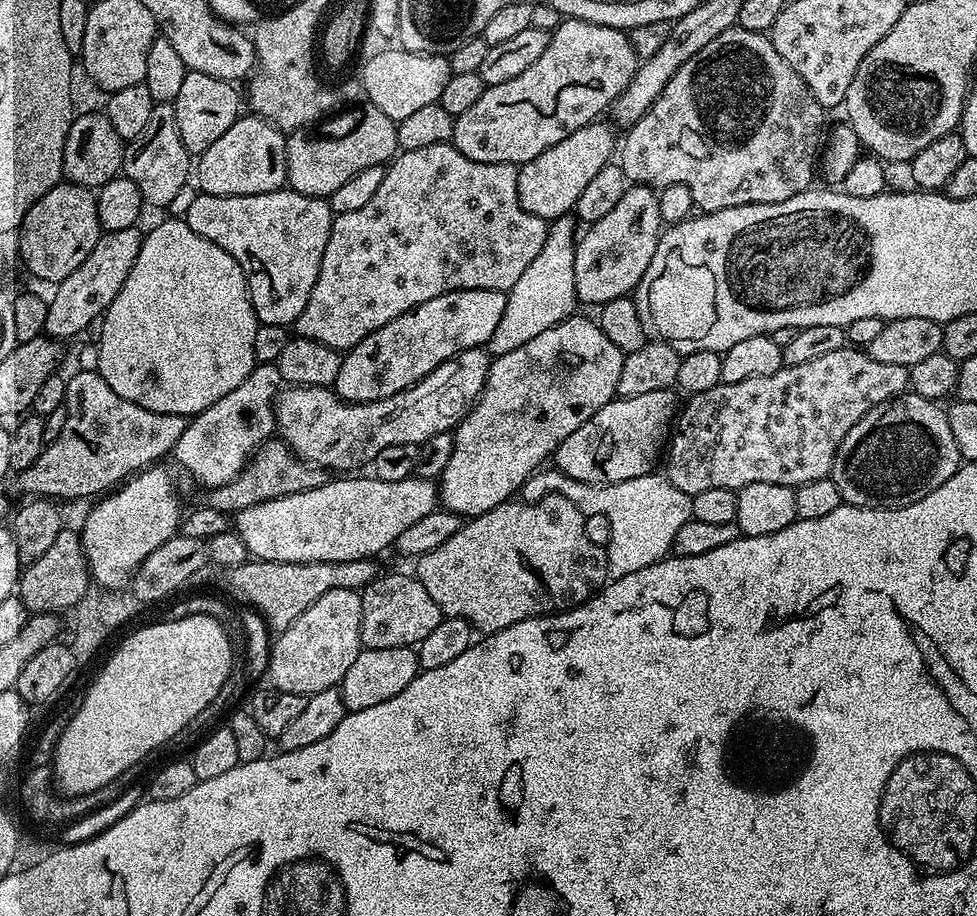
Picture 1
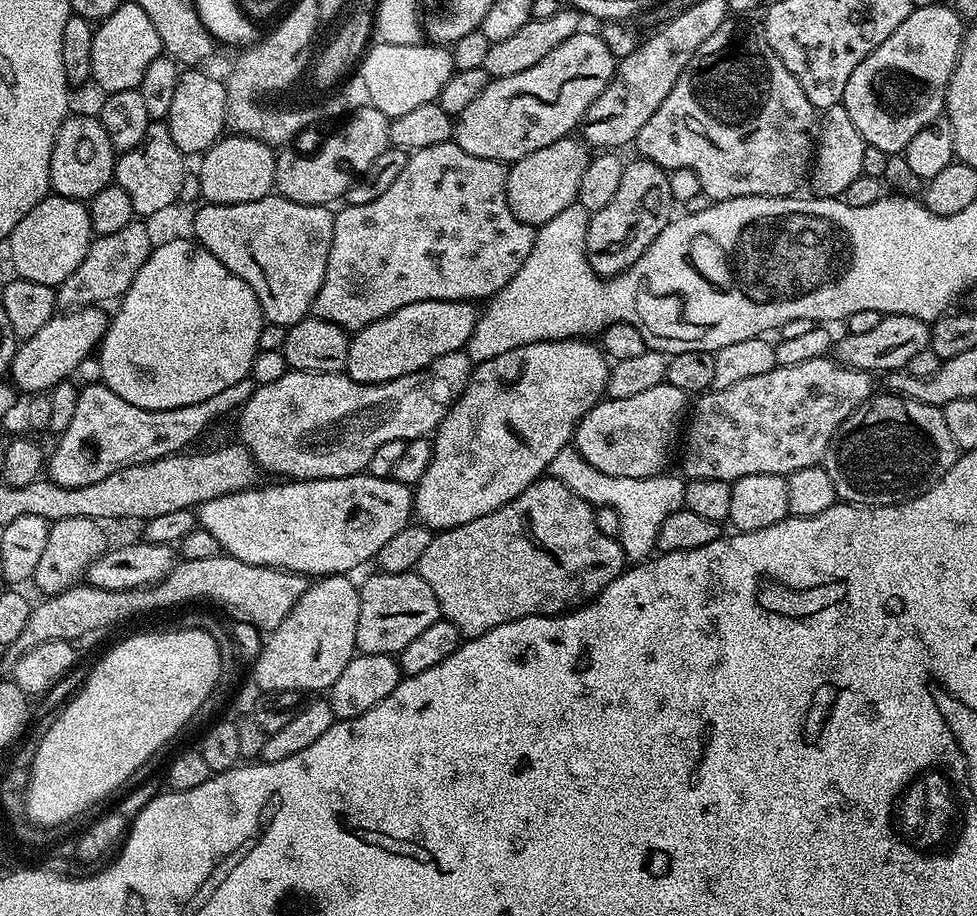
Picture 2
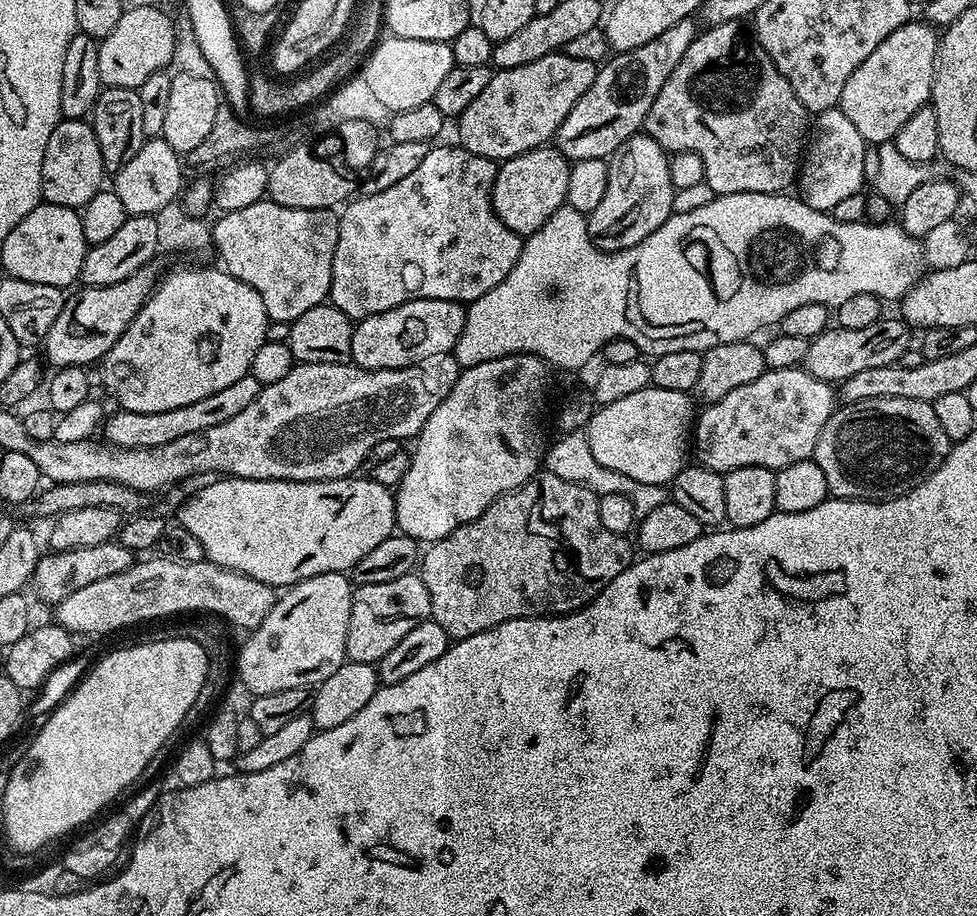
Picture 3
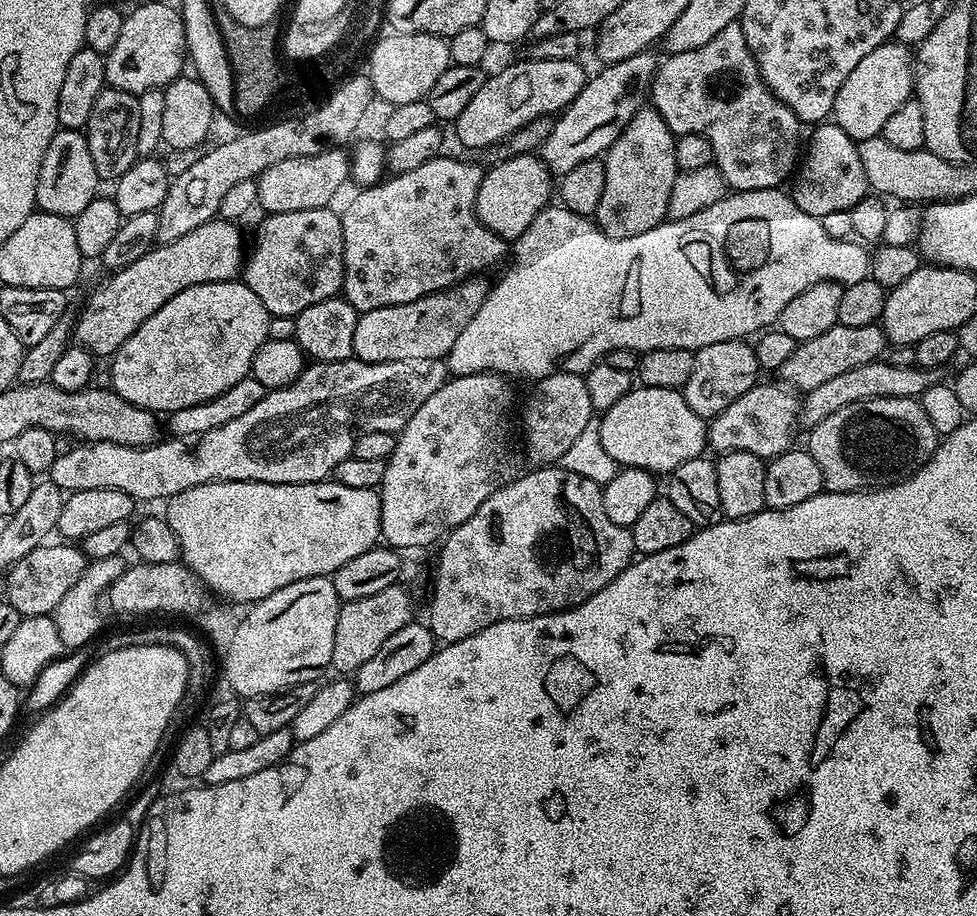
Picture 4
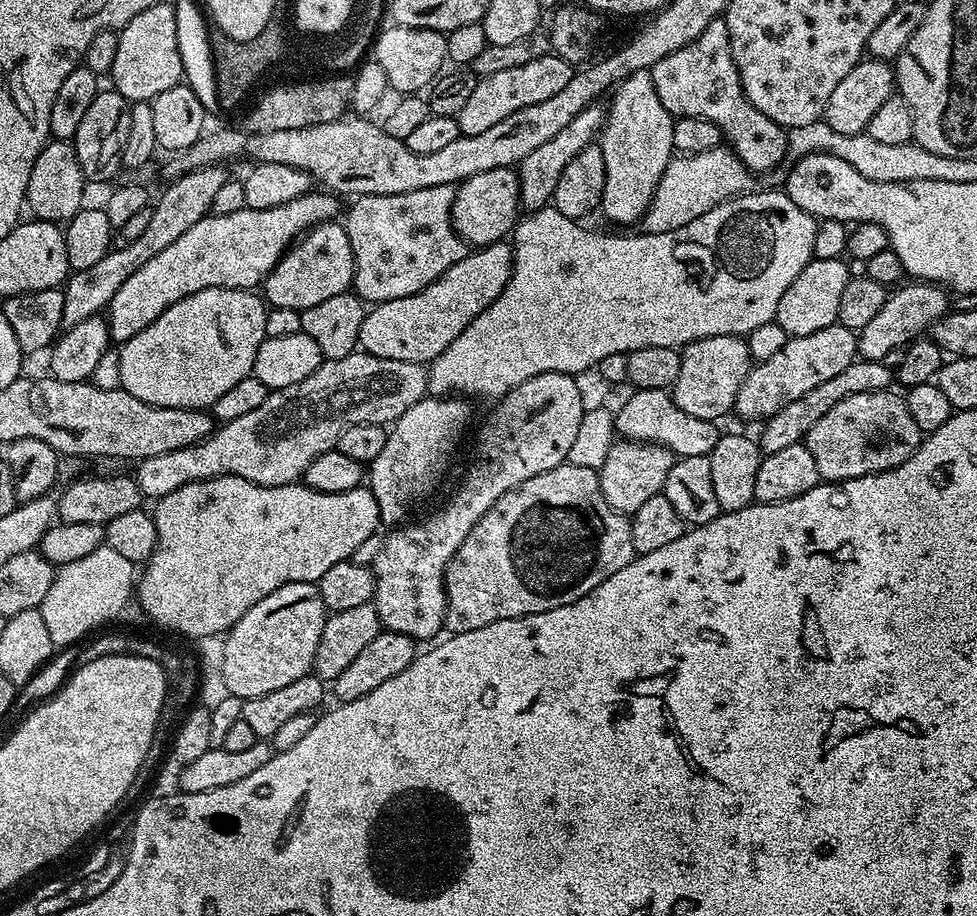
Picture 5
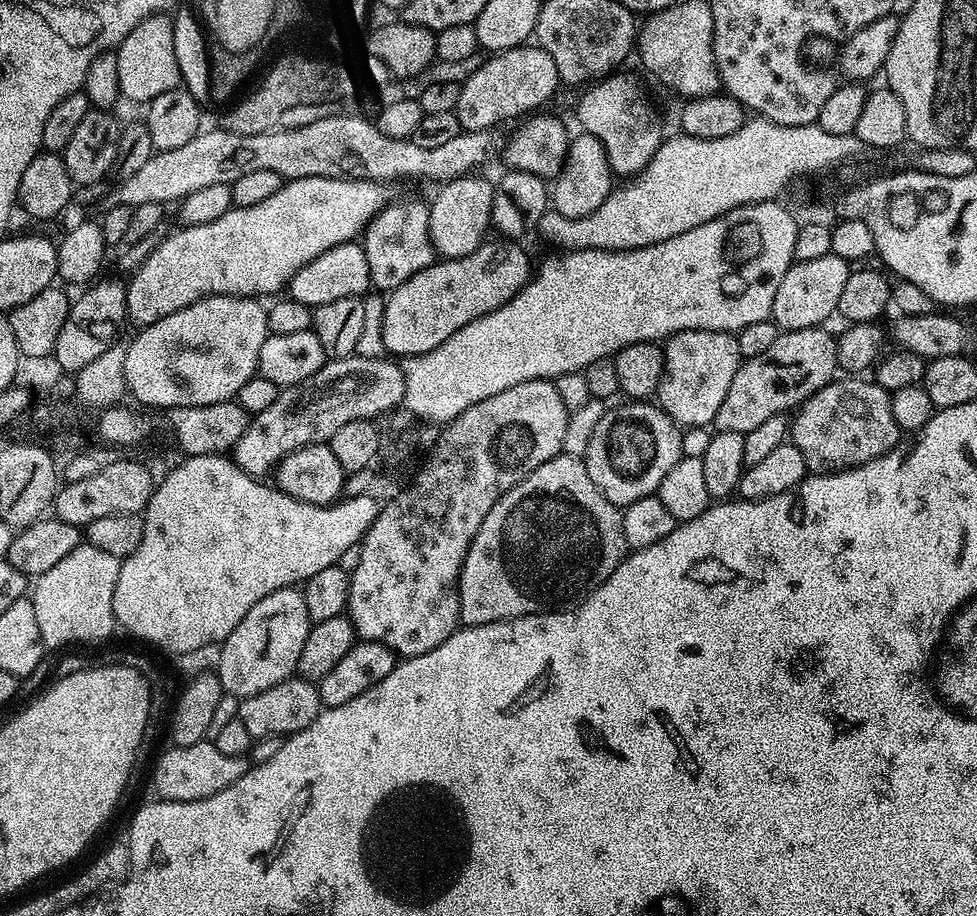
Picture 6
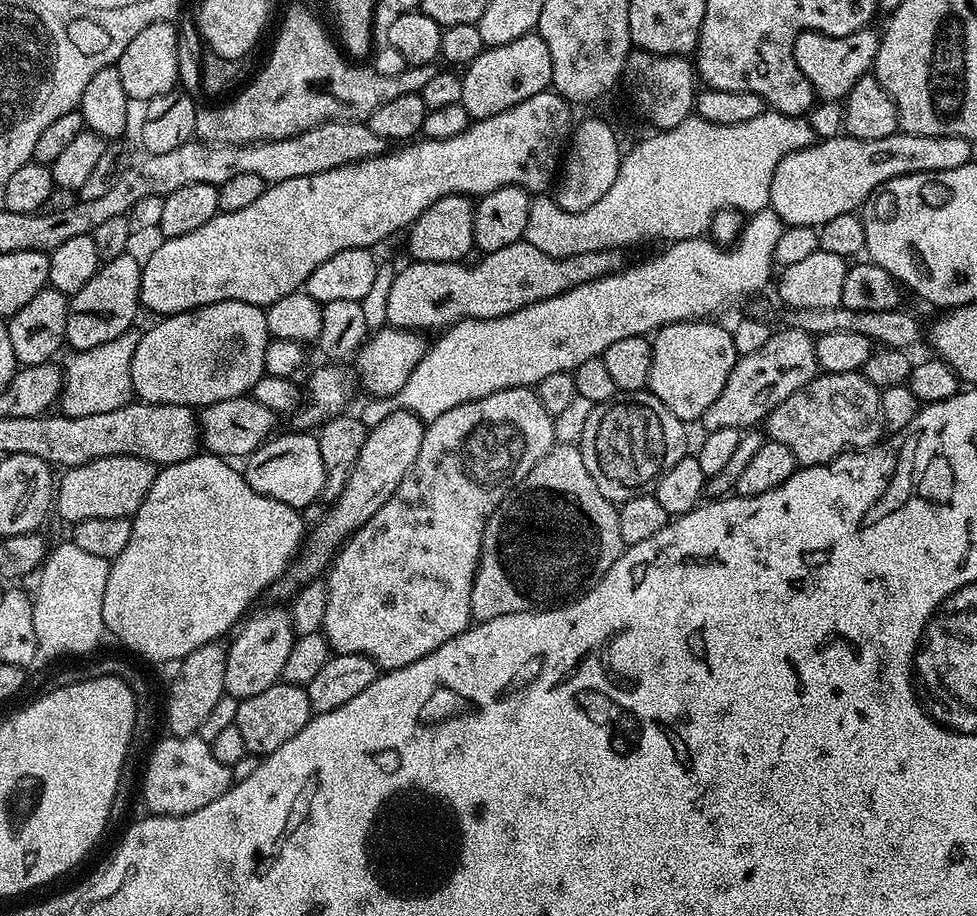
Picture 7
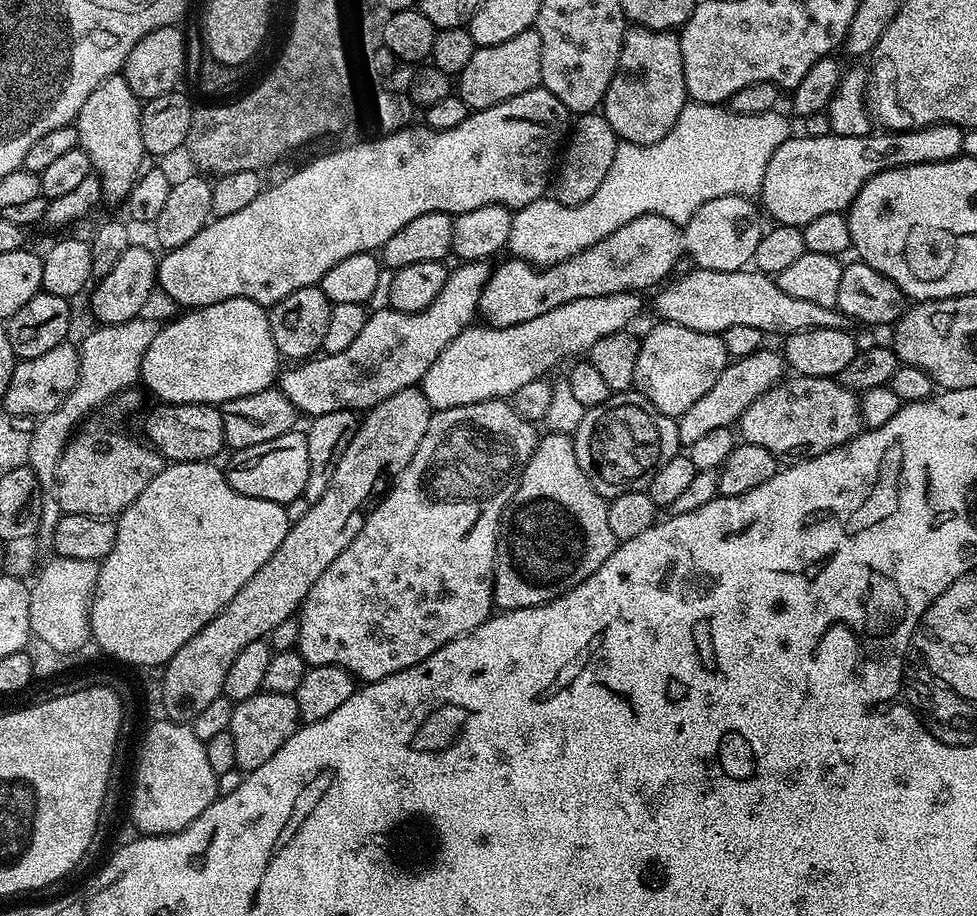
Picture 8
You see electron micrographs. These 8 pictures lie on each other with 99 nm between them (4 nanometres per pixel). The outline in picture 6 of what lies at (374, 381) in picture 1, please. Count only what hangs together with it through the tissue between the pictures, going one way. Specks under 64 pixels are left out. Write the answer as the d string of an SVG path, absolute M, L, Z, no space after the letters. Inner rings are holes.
M512 238L495 239L480 244L478 250L462 258L437 259L426 270L418 270L414 278L406 278L402 286L387 293L384 317L380 320L380 340L386 351L393 352L388 354L400 356L396 358L426 354L442 346L462 326L510 302L514 294L528 285L534 264L528 261L523 246Z

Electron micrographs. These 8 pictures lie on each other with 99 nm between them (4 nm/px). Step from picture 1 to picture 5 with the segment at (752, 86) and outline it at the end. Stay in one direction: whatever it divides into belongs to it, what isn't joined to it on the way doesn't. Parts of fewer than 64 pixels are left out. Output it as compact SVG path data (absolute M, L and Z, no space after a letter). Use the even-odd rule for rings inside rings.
M723 18L710 22L706 30L694 42L682 46L680 50L674 50L662 62L650 69L657 90L658 98L665 106L669 114L675 118L690 116L706 118L708 122L714 122L714 126L720 128L720 135L726 141L727 147L735 152L736 156L753 174L768 172L771 168L779 166L788 156L788 132L780 127L778 122L766 118L762 110L755 108L746 98L742 90L742 82L738 74L738 66L734 66L734 58L730 50L730 34L726 30L726 22Z

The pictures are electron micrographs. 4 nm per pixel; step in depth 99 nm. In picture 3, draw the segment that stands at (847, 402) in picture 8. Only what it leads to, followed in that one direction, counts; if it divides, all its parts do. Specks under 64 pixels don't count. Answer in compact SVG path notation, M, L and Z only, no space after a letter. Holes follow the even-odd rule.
M870 398L837 407L826 426L822 426L822 434L818 434L814 459L818 466L822 466L826 486L835 499L892 500L896 496L905 496L911 488L917 488L930 474L934 474L934 470L938 470L950 454L953 443L953 440L946 438L946 430L942 430L929 401Z

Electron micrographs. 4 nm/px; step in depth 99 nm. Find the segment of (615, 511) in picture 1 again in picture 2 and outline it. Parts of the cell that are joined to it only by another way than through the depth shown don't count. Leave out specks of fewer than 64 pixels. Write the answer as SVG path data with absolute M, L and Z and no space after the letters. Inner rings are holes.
M575 446L563 448L558 450L558 454L554 454L554 462L550 462L547 475L570 486L570 490L574 490L574 494L578 494L578 498L582 498L587 504L618 510L620 523L618 539L625 557L632 562L643 562L653 555L662 522L666 522L670 514L684 507L685 481L679 475L676 477L661 474L650 478L626 478L602 474L602 470L594 470L594 466L590 466L590 462L582 458L582 454Z

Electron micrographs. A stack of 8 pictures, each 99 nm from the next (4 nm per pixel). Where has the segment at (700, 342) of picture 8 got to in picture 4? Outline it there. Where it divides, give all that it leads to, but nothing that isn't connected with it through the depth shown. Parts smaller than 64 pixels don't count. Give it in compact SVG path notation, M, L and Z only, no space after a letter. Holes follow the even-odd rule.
M747 339L714 342L714 346L695 349L694 370L690 370L690 382L686 382L682 390L684 401L694 414L711 418L726 410L730 402L742 398L742 394L754 387L761 376L755 347Z

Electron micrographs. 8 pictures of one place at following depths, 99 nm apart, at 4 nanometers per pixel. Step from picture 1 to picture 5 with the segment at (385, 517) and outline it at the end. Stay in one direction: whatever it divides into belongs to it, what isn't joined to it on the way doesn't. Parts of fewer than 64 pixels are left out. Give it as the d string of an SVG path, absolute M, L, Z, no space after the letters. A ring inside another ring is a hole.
M219 476L213 480L190 482L178 490L174 490L174 494L159 497L155 504L154 519L158 538L156 539L156 549L153 550L151 558L146 561L145 568L148 569L145 570L144 577L141 575L138 580L140 608L158 627L169 628L170 631L177 632L180 636L191 636L191 638L206 635L219 636L227 633L229 628L236 625L238 618L242 618L242 614L246 614L246 610L250 610L250 606L262 602L262 598L266 598L266 594L274 594L274 590L278 590L278 586L286 586L290 582L316 584L322 578L322 574L326 574L326 570L330 570L330 566L355 557L356 551L375 534L376 528L381 527L378 502L374 498L372 489L367 486L346 490L342 494L322 494L303 482L286 486L258 486L254 482L246 482L246 478Z

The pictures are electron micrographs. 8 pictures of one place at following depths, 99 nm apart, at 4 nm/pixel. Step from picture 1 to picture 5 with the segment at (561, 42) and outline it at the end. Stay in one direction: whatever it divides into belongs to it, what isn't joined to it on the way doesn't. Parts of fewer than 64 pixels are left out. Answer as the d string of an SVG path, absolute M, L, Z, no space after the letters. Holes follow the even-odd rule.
M549 54L542 58L534 58L534 62L526 62L522 66L513 66L511 70L498 70L498 74L490 74L477 79L470 98L466 98L466 106L462 106L458 117L460 131L463 135L482 134L482 130L490 130L490 126L502 122L514 110L522 110L522 106L534 106L534 102L543 102L553 94L558 94L570 82L573 65L561 56Z

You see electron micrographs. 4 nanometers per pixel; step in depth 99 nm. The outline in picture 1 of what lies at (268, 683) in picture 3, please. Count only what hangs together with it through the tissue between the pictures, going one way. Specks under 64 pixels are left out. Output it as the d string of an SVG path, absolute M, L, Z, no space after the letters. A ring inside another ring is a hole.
M343 588L322 594L314 606L307 608L287 630L275 637L266 673L271 687L302 697L337 687L362 651L361 626L362 602L357 589Z

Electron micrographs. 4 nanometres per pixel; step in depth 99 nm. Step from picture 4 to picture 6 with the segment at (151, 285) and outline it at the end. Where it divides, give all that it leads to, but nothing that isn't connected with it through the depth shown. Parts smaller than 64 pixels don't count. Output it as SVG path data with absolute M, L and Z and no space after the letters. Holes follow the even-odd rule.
M298 178L297 180L289 180L287 182L281 183L280 189L277 190L274 194L270 194L264 202L258 202L258 206L246 206L245 208L237 208L233 207L226 214L222 214L222 218L214 218L214 222L206 222L206 226L190 226L189 228L185 228L183 226L177 227L177 232L172 232L169 234L165 240L161 239L159 243L157 243L156 249L146 258L146 262L141 268L136 269L135 272L131 273L130 279L127 281L126 287L128 293L126 294L126 310L128 311L128 320L131 323L136 323L136 326L143 326L146 324L152 324L155 320L160 320L164 316L169 316L170 314L174 314L178 310L182 310L188 304L193 304L194 302L198 302L204 296L250 296L253 298L265 298L264 296L271 297L273 294L271 292L276 292L285 287L288 281L292 279L292 275L300 269L306 262L310 262L314 258L318 258L318 254L322 254L326 250L330 250L334 246L338 246L339 244L347 244L349 242L355 241L357 237L363 233L364 229L367 228L368 223L376 217L376 213L380 212L384 209L384 207L390 202L390 195L388 196L388 188L389 185L384 182L373 182L370 180L350 180L347 178Z

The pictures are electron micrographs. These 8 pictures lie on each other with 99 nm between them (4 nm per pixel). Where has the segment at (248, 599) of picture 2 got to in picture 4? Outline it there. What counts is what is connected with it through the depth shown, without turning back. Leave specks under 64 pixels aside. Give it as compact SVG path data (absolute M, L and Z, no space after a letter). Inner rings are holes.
M136 562L125 567L124 572L108 587L106 602L124 616L144 616L147 612L192 612L205 607L204 596L197 577L183 563L145 564Z

